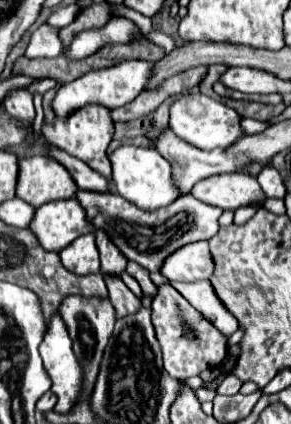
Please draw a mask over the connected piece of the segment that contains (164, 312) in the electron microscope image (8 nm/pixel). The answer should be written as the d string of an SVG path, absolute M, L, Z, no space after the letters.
M171 284L159 286L157 296L153 298L153 326L157 332L157 340L163 348L163 364L169 376L177 380L185 380L191 376L199 376L201 370L217 368L227 352L227 338L205 320Z

